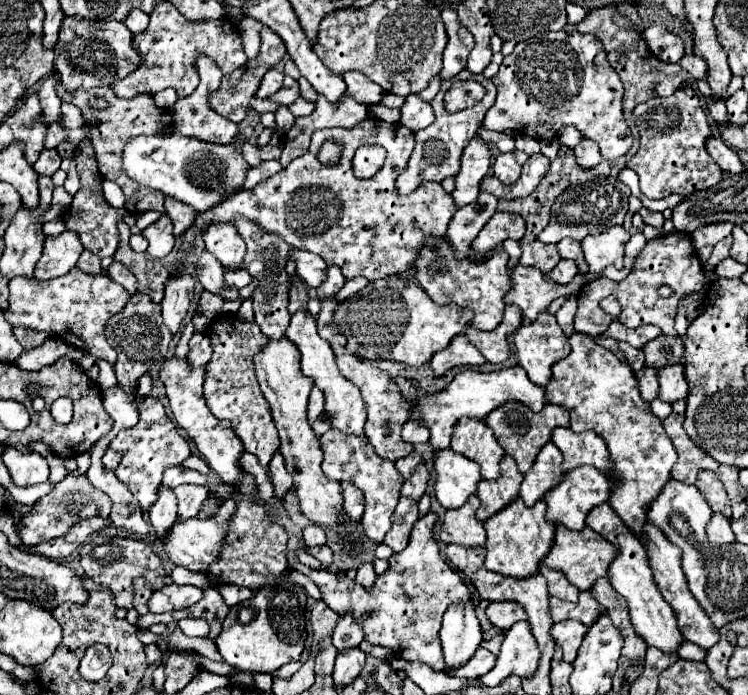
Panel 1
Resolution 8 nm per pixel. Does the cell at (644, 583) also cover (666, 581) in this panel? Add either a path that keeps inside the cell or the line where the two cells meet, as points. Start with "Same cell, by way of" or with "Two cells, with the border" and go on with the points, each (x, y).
Two cells, with the border (645, 543), (655, 583), (661, 592), (662, 598), (673, 608), (674, 616), (677, 618), (678, 630), (681, 630), (682, 638), (686, 640)

